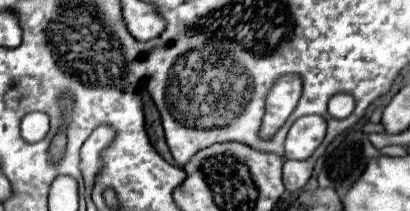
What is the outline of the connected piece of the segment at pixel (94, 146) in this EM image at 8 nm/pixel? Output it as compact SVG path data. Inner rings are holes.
M102 125L86 139L86 143L80 149L80 173L82 173L84 185L86 185L86 195L90 193L94 175L100 169L100 153L110 145L112 139L114 139L114 131L106 125Z

